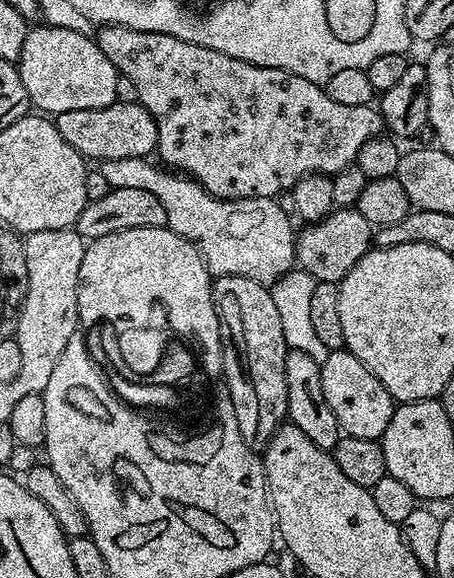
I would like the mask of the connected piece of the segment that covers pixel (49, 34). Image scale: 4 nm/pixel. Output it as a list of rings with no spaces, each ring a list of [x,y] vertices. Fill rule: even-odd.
[[[36,26],[29,29],[18,59],[22,84],[26,84],[29,103],[48,116],[106,108],[117,101],[115,82],[118,71],[91,37],[68,26]]]

